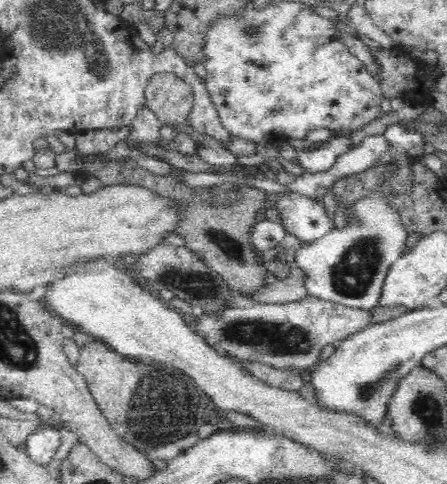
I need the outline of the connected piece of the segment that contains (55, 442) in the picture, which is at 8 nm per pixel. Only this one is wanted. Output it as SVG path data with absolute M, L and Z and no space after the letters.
M39 425L39 429L28 437L26 453L37 464L47 467L60 446L60 432L57 428Z

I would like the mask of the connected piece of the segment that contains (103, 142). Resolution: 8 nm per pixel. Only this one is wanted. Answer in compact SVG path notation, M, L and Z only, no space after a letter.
M123 126L118 129L98 129L77 133L74 150L80 156L104 155L112 152L116 144L128 136L128 132L130 132L130 127Z

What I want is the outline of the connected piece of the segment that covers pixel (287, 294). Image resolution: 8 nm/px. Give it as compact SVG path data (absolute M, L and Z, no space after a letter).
M294 264L289 271L290 274L285 280L276 280L265 288L258 289L257 293L253 294L253 301L284 304L302 300L310 295L306 288L305 272Z

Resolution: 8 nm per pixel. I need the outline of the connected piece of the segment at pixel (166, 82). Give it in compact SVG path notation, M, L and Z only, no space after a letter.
M156 73L145 88L146 106L166 125L186 124L186 114L194 104L191 86L174 73Z

